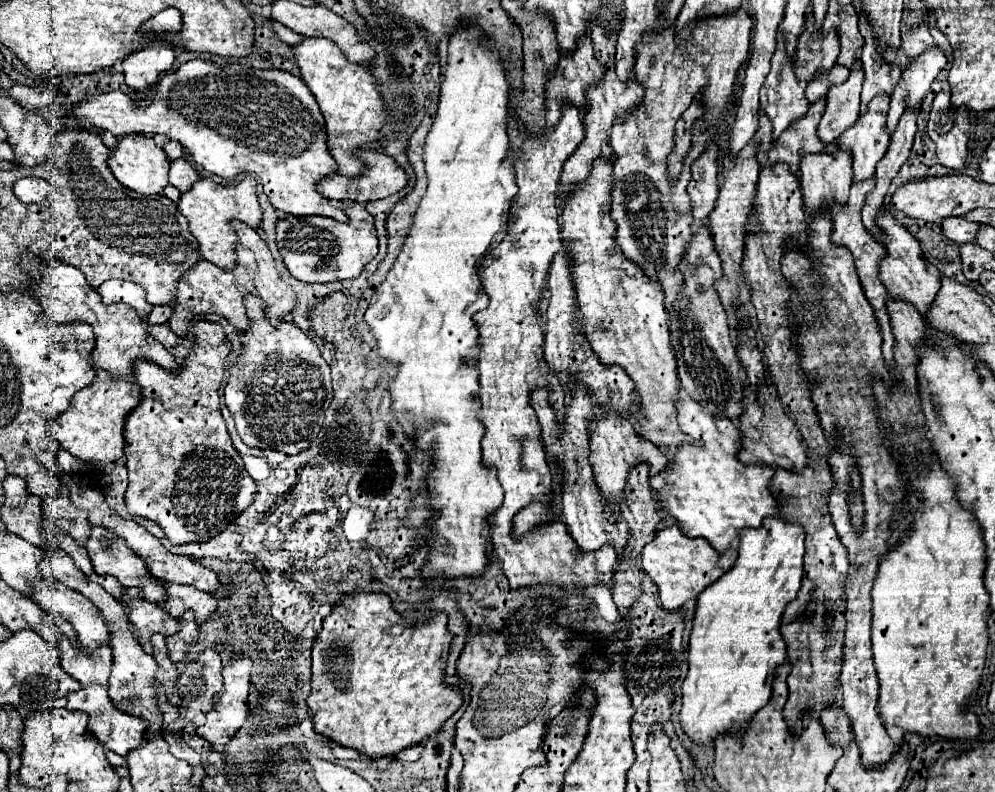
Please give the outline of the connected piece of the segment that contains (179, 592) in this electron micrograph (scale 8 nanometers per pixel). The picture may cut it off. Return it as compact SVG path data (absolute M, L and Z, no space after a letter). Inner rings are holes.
M162 582L162 586L166 590L166 600L162 602L162 606L174 618L180 618L184 610L194 610L196 620L200 624L216 610L216 598L208 592L202 592L192 586L178 586L168 582Z

